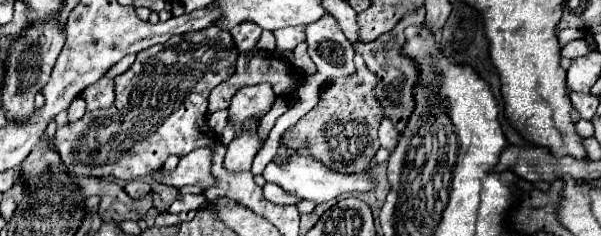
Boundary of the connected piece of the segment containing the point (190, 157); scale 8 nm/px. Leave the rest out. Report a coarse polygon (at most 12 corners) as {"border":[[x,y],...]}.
{"border":[[214,147],[184,155],[170,175],[152,173],[164,185],[216,185]]}

